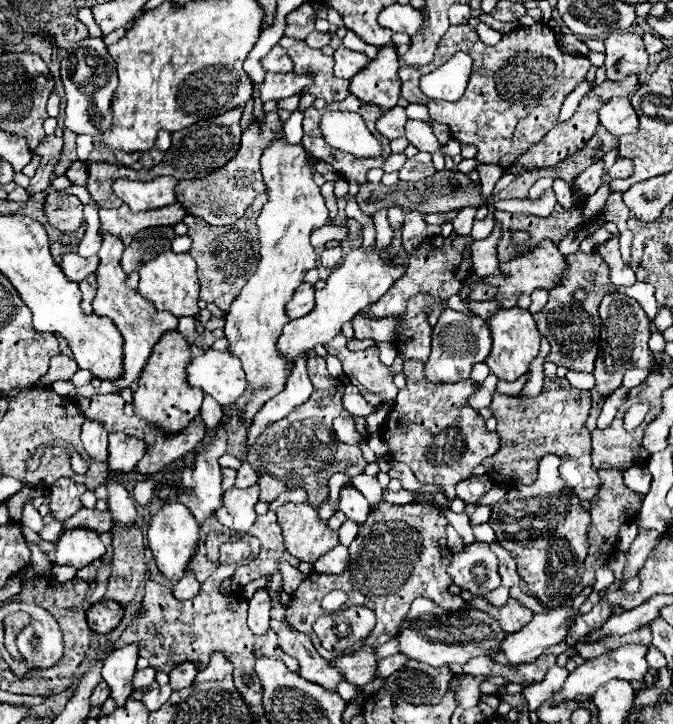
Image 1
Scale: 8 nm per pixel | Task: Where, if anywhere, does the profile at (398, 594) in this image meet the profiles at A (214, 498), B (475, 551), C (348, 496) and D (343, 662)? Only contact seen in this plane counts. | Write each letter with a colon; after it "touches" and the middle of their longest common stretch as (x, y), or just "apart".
A: apart
B: touches (448, 571)
C: touches (367, 518)
D: touches (360, 647)

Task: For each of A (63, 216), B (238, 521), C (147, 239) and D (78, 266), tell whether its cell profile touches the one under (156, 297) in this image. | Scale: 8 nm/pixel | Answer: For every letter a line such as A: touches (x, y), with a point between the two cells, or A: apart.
A: apart
B: apart
C: touches (153, 258)
D: apart

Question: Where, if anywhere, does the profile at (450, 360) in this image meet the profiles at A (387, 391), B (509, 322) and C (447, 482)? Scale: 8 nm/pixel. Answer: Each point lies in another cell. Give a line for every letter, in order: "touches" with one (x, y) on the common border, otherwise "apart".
A: apart
B: touches (490, 338)
C: touches (441, 382)

